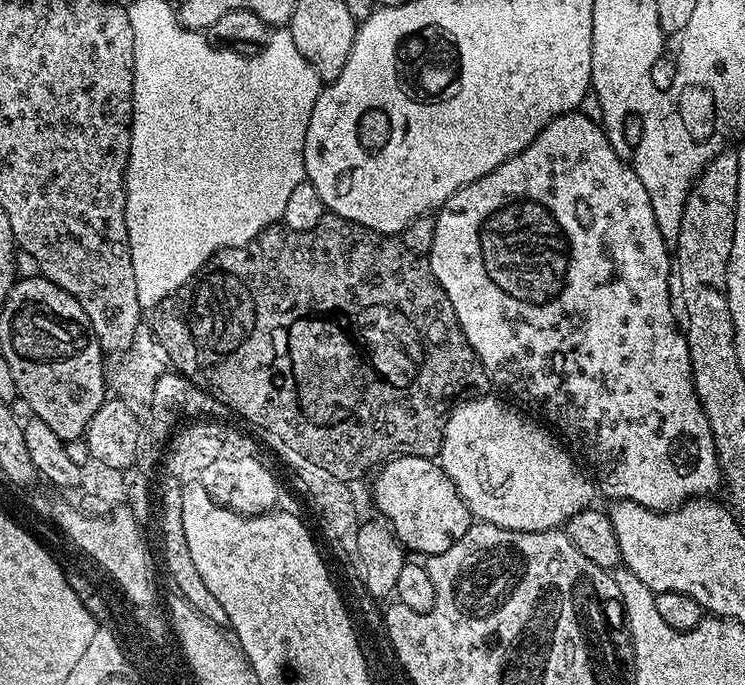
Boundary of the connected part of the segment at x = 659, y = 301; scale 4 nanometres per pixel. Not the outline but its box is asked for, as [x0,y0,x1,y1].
[426,110,722,512]

